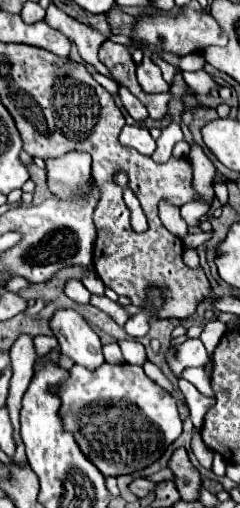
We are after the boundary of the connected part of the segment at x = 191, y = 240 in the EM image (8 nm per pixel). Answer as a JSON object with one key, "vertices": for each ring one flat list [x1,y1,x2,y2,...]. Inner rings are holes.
{"vertices":[[198,229,196,231,190,231,190,235,184,239,184,245,186,247,198,247,200,243,204,243,206,239,210,239,212,237,212,231,208,231,208,233,198,233]]}

